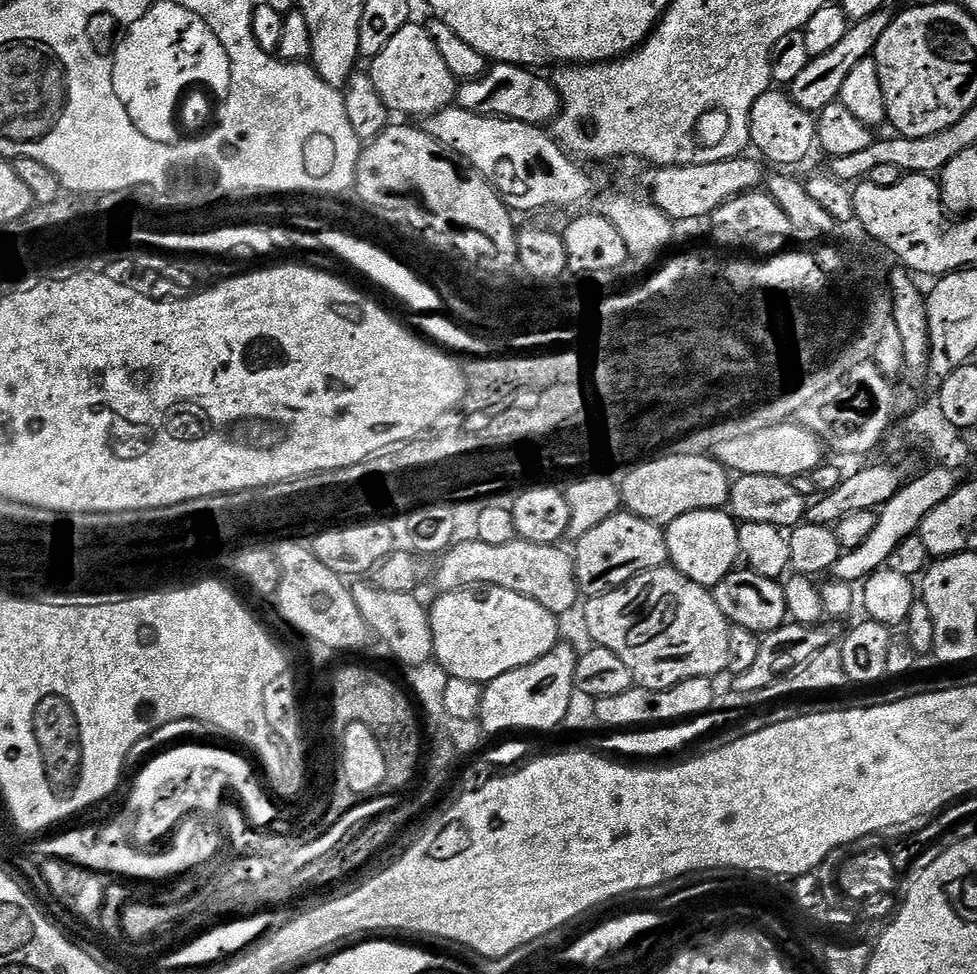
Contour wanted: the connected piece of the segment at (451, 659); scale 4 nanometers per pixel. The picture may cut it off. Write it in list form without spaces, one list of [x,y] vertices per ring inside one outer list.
[[[484,586],[479,590],[440,592],[437,597],[428,608],[432,655],[435,663],[440,663],[451,678],[466,678],[466,682],[487,686],[494,678],[542,658],[550,649],[555,648],[561,639],[560,628],[556,625],[557,613],[546,610],[546,606],[522,594],[514,594],[514,590]]]

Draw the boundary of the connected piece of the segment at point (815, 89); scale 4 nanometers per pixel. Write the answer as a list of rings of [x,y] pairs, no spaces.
[[[885,10],[878,14],[870,14],[870,18],[857,20],[846,30],[846,38],[842,38],[842,42],[838,42],[834,50],[826,50],[826,54],[811,57],[806,70],[802,70],[802,74],[798,74],[798,78],[794,78],[794,82],[790,85],[790,95],[794,98],[794,102],[798,102],[802,110],[813,114],[818,114],[826,106],[837,103],[842,90],[842,82],[846,82],[850,70],[854,70],[858,62],[869,59],[875,53],[878,38],[886,34],[892,18],[893,13]]]

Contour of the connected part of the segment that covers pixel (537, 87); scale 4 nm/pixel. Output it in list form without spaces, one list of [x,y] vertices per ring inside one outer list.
[[[495,63],[479,80],[463,81],[457,87],[455,101],[457,107],[481,116],[500,116],[537,126],[553,121],[560,110],[560,96],[555,85],[538,75],[538,72],[515,64]]]

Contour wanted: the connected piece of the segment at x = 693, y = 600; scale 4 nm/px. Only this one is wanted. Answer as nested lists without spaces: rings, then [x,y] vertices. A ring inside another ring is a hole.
[[[665,566],[646,570],[629,584],[623,584],[613,592],[591,597],[587,603],[584,608],[584,628],[592,639],[591,643],[618,654],[618,658],[622,658],[630,669],[633,681],[641,688],[670,690],[670,686],[678,686],[678,682],[686,682],[690,678],[716,678],[719,672],[728,672],[732,628],[726,614],[718,610],[718,602],[709,589],[686,578],[677,568]]]

